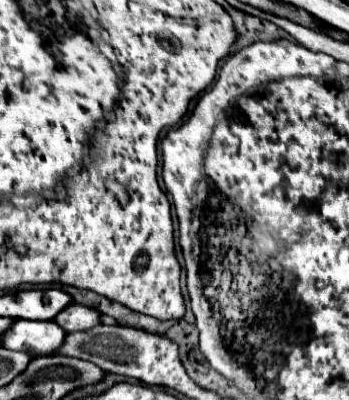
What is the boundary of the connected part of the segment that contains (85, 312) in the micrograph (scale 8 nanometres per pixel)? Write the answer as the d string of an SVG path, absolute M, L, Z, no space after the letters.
M71 303L53 321L59 323L67 333L85 331L85 329L99 325L99 313L93 311L91 307L81 307L77 303Z

